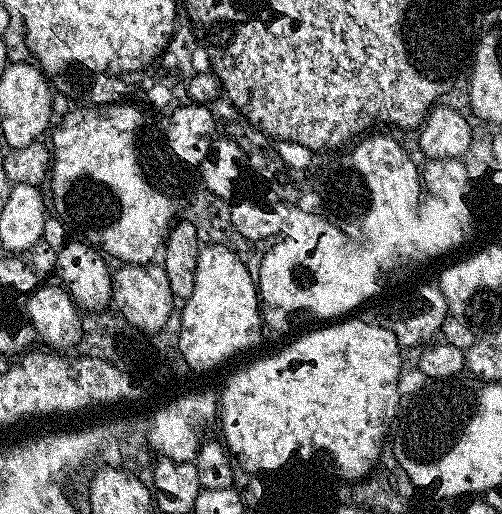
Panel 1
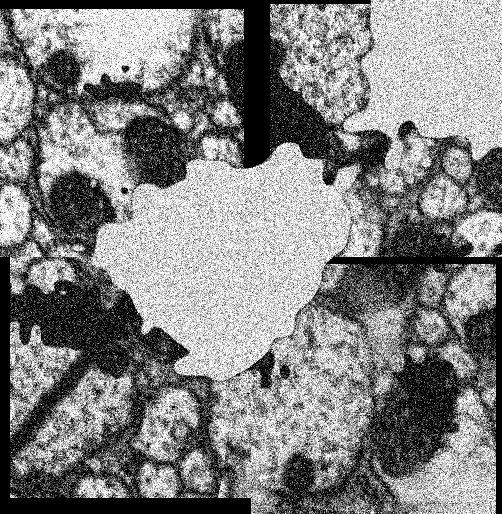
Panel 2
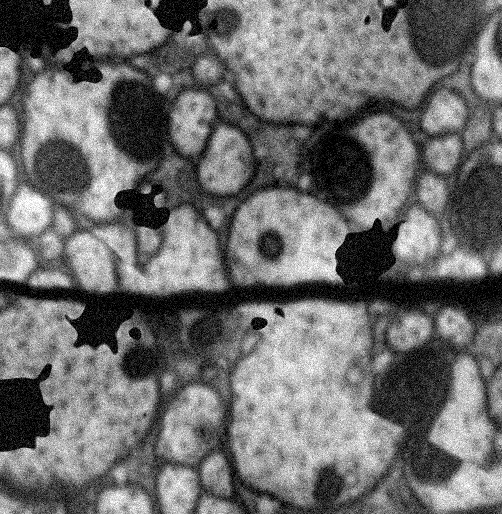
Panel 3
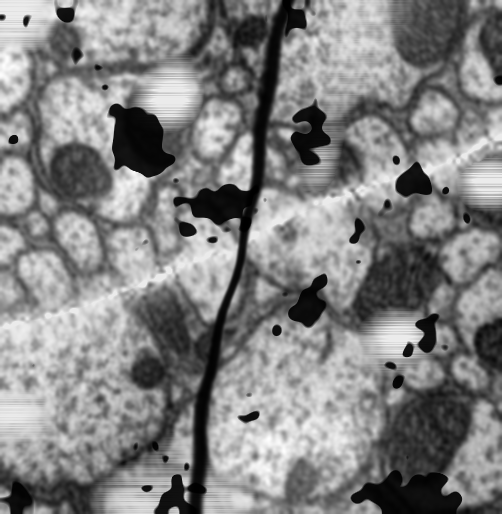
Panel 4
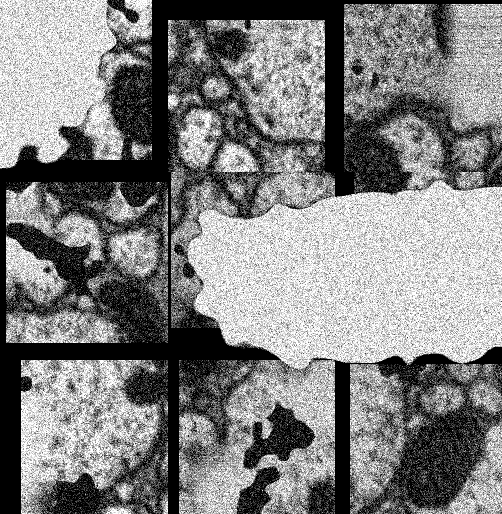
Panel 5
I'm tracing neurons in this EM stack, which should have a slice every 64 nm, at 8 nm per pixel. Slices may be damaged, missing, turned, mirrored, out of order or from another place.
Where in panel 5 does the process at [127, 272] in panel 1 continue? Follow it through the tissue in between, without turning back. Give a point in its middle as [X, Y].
[137, 250]

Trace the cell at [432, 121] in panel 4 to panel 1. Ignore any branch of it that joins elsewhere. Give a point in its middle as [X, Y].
[449, 135]

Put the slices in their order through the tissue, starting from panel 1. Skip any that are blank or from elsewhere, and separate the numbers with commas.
1, 2, 4, 3, 5

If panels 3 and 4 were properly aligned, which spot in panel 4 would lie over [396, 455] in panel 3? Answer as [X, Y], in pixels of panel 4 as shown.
[376, 453]

